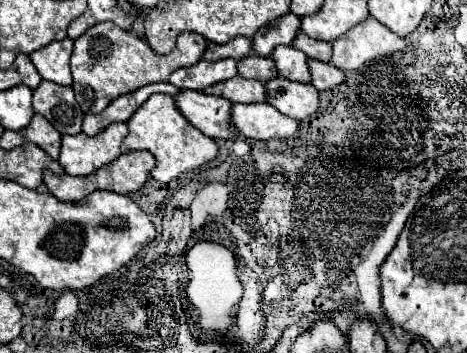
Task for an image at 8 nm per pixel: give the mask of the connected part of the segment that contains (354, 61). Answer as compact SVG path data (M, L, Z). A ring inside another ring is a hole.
M366 17L360 25L352 27L344 37L332 41L332 65L342 71L356 71L366 61L404 51L406 41L392 33L386 25Z

